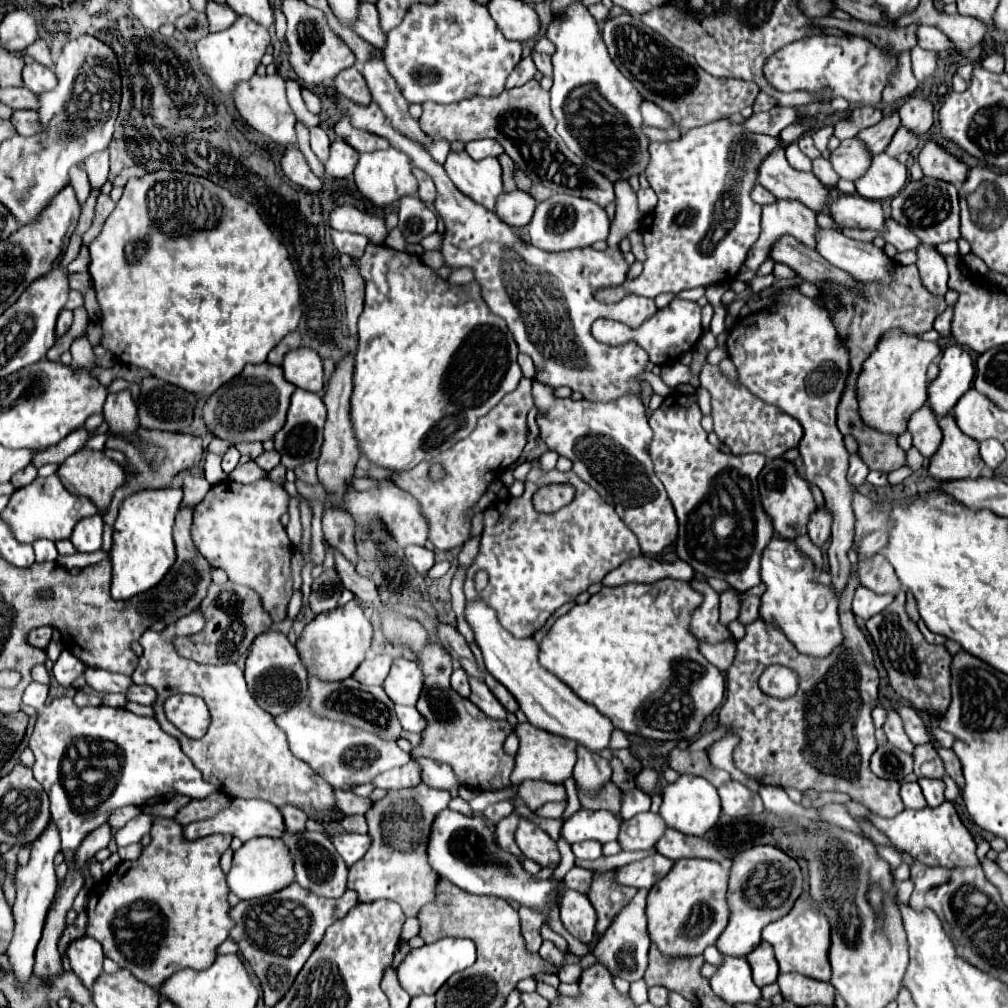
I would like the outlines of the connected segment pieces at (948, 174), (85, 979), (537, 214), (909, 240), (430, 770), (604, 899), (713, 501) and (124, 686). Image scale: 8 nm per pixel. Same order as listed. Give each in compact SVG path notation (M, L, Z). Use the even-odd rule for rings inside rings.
M938 141L924 143L918 155L918 163L926 177L944 179L956 185L964 183L966 173L968 173L968 167L960 159L956 159L950 151L946 151Z
M82 937L82 939L72 941L68 945L66 953L68 953L68 959L72 963L74 973L90 989L92 983L96 981L96 977L102 973L104 953L102 953L100 943L96 943L96 939L92 939L92 937Z
M556 193L550 199L540 201L536 205L532 221L528 223L532 245L546 251L568 251L578 247L590 247L594 241L606 239L608 229L610 229L610 219L600 205L592 203L590 199L572 197L566 193Z
M888 217L888 229L880 235L884 237L886 243L892 243L900 253L908 251L908 249L916 249L920 245L920 239L916 239L916 235L912 231L908 231L904 225L896 223L890 217Z
M412 759L420 765L422 773L422 783L426 783L428 787L434 787L434 789L446 789L450 791L452 787L458 787L460 783L454 779L452 775L452 767L448 765L442 765L442 763L436 763L432 759Z
M614 871L592 873L588 899L598 913L598 927L596 927L598 935L608 927L608 923L612 923L612 915L616 915L616 911L620 911L620 907L624 907L636 895L636 891L638 889L634 887L624 887L616 883Z
M696 391L670 393L650 417L654 431L650 457L680 525L676 541L678 557L706 577L716 577L738 591L748 591L760 583L760 557L774 537L758 495L758 473L766 457L758 453L740 457L722 453L708 443L700 421L702 413L698 409Z
M92 667L84 671L84 679L98 693L124 693L126 695L128 687L132 685L132 679L126 675L110 673L104 669L92 669Z

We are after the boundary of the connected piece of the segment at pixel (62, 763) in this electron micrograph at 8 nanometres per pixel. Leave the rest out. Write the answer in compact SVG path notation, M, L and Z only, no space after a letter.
M58 697L58 699L54 699L50 705L46 705L46 707L38 713L38 719L36 719L36 725L34 725L34 733L32 733L32 737L30 737L30 749L34 751L34 757L36 757L34 767L32 767L32 769L34 769L34 777L42 783L42 787L46 789L46 793L48 793L48 797L50 797L50 813L52 813L52 819L56 821L58 829L60 829L62 851L66 851L66 849L78 849L80 843L82 843L82 839L84 839L84 835L88 835L88 831L92 831L92 829L100 827L102 823L106 823L106 821L108 821L108 815L110 815L114 809L118 809L118 807L124 807L124 805L138 805L138 807L142 805L142 807L144 807L144 805L152 805L152 803L156 803L156 801L160 801L162 797L164 797L164 801L166 801L166 799L170 799L170 797L176 795L176 793L188 795L188 797L192 797L192 799L202 799L202 797L208 797L210 793L216 791L216 787L212 787L210 783L206 783L206 781L202 779L200 771L196 771L194 763L192 763L192 761L188 759L188 755L182 751L178 739L174 739L174 737L170 737L168 733L164 733L154 717L138 717L138 715L130 713L128 709L116 709L116 707L106 707L106 705L100 705L100 707L78 707L70 697Z

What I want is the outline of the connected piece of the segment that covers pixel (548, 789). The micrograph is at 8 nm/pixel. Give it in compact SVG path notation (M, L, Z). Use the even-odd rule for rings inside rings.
M528 781L520 783L518 797L532 809L540 809L548 801L564 801L566 789L564 785L552 785L552 783L540 783L540 781Z

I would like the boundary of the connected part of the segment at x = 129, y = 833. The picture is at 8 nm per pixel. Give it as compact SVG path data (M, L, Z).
M142 811L136 819L132 819L130 823L126 823L124 829L116 831L116 835L114 835L116 845L124 847L124 845L130 845L130 843L138 843L150 831L152 823L154 823L154 817L146 815L146 811Z

